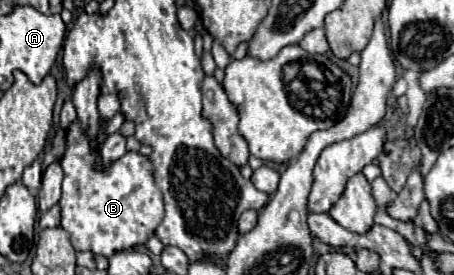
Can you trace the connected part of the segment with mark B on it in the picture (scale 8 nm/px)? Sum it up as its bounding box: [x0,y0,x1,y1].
[60,119,164,257]

